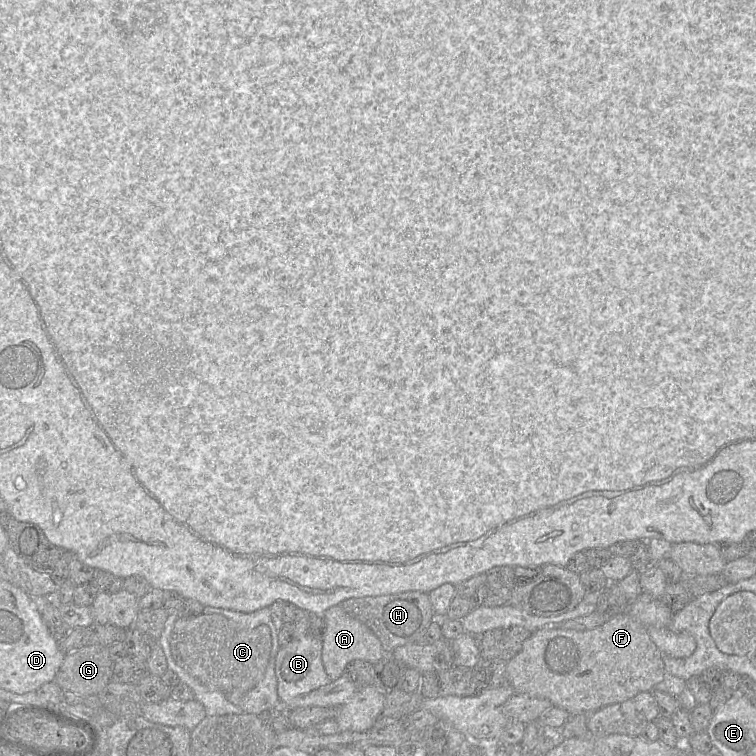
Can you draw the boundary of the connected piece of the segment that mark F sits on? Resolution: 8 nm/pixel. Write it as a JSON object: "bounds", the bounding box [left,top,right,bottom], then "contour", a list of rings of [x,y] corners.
{"bounds":[506,612,664,715],"contour":[[[629,612],[610,617],[590,630],[539,629],[506,663],[506,682],[515,693],[549,700],[570,715],[591,714],[639,693],[652,692],[664,675],[663,654],[650,638],[647,627]]]}

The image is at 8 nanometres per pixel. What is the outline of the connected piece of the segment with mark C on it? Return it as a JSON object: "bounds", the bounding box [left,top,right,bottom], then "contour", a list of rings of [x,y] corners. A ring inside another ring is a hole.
{"bounds":[169,613,272,693],"contour":[[[202,613],[194,617],[178,617],[170,634],[169,645],[175,663],[209,689],[223,693],[246,693],[264,677],[272,638],[266,625],[239,629],[222,615]]]}

